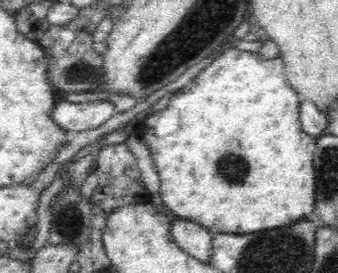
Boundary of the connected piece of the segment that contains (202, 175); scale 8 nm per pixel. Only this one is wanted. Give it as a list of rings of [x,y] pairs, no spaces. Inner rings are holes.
[[[234,46],[224,48],[214,60],[210,60],[202,70],[198,70],[182,88],[172,93],[170,100],[167,101],[168,105],[161,113],[147,120],[144,140],[150,149],[150,158],[158,177],[156,200],[170,208],[181,219],[202,225],[213,233],[248,233],[251,230],[281,226],[298,215],[311,215],[315,185],[313,148],[316,139],[302,131],[299,95],[300,93],[288,82],[286,65],[280,56],[265,58],[259,50],[238,50]]]

